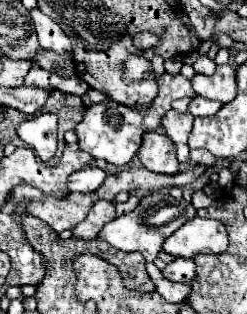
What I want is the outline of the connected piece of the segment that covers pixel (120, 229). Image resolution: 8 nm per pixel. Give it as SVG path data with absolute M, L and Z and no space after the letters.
M168 190L150 192L140 200L134 212L128 212L104 224L100 232L100 240L106 240L112 248L118 248L122 252L140 252L146 258L146 262L154 262L158 258L158 252L162 250L162 242L194 216L196 216L196 208L190 202L174 200Z

